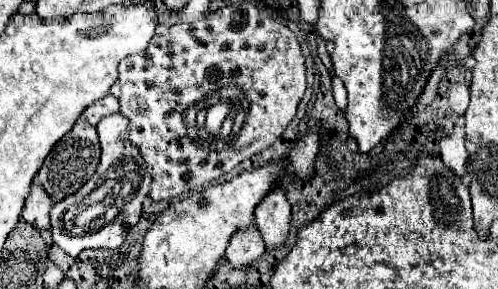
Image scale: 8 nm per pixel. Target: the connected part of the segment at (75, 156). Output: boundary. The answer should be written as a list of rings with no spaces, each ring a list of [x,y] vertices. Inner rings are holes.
[[[78,119],[76,125],[54,145],[54,151],[50,151],[46,163],[40,167],[38,177],[42,181],[42,187],[48,191],[52,201],[62,201],[64,197],[76,193],[96,171],[100,163],[100,143],[96,135],[96,127],[88,125],[84,119]]]

